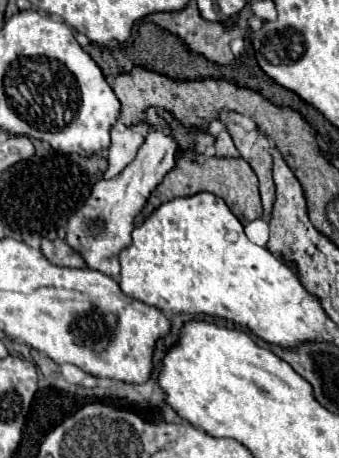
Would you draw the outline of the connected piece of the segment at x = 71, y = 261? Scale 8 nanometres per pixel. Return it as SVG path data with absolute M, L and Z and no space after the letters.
M43 239L41 251L43 251L43 255L53 265L59 265L59 267L77 267L77 269L87 267L85 261L83 261L83 257L79 257L79 253L75 253L63 239L55 239L55 241Z

